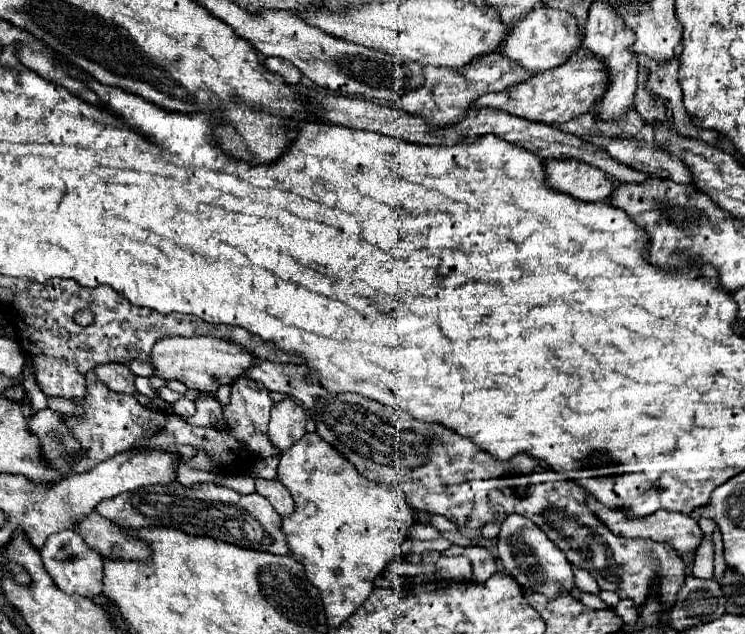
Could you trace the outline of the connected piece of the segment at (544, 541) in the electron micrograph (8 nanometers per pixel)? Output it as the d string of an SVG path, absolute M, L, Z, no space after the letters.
M514 513L506 517L504 527L500 527L498 557L504 569L518 581L518 585L540 591L546 597L556 597L576 587L572 579L572 565L568 563L566 555L558 547L552 545L552 541L544 535L540 527L536 527L530 519L524 519L522 515Z

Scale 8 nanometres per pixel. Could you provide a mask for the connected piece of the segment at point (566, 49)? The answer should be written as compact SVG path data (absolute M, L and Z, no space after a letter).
M538 5L528 15L524 15L518 23L514 23L512 29L506 31L498 53L504 55L506 59L518 63L520 67L536 73L536 71L552 69L560 63L564 63L564 59L576 47L580 47L580 43L582 43L582 35L576 29L576 19L568 11L558 11L558 9L550 9L546 5Z

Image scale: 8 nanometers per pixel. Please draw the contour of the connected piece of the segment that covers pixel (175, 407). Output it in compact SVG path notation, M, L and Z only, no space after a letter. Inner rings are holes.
M178 399L176 403L172 403L172 411L174 413L180 413L180 415L192 415L196 409L194 409L194 403L190 399Z

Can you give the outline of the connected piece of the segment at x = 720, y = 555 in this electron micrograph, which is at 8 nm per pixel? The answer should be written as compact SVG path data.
M715 526L712 538L714 543L714 579L722 586L721 578L727 565L724 558L722 535L718 526Z

